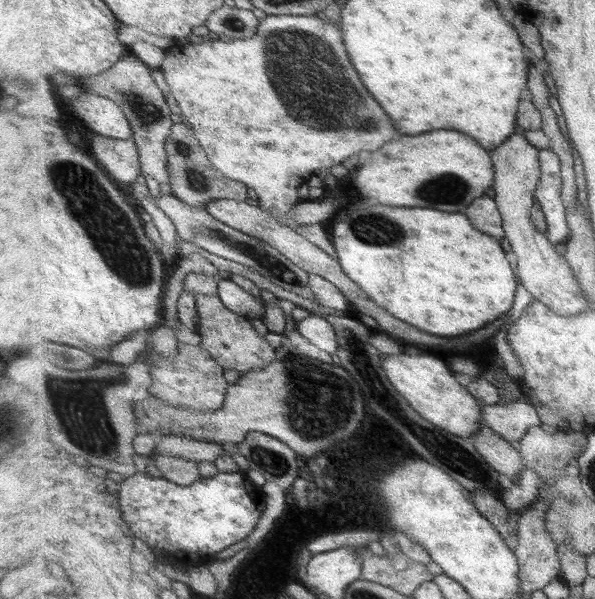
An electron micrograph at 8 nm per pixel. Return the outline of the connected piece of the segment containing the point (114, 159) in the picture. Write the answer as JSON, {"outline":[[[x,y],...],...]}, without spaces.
{"outline":[[[97,134],[90,148],[114,182],[130,185],[142,172],[140,152],[133,138],[122,141]]]}

